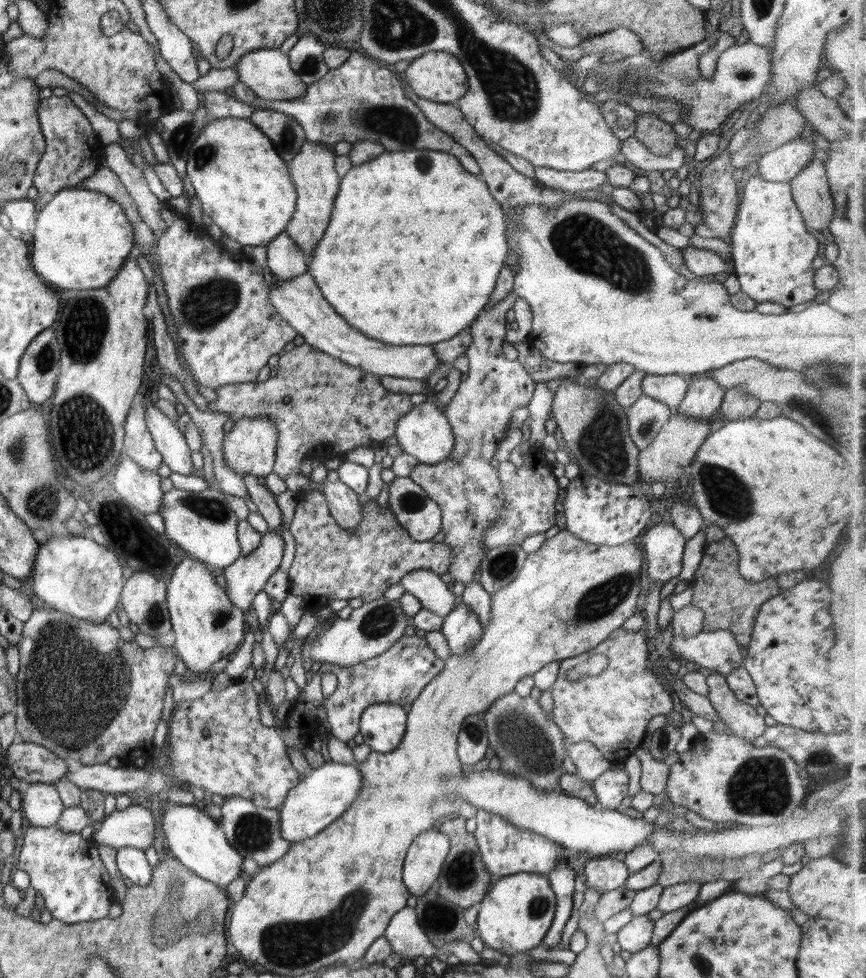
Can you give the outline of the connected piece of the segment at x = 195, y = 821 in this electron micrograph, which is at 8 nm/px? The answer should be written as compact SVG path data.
M166 799L164 803L162 828L168 839L168 846L170 852L176 857L186 868L189 868L194 874L204 878L208 882L218 885L221 889L228 894L228 884L232 880L236 880L239 876L244 876L242 869L243 856L232 848L231 843L228 842L225 832L222 830L220 824L208 817L202 809L195 807L194 805L186 806L185 804L172 804Z

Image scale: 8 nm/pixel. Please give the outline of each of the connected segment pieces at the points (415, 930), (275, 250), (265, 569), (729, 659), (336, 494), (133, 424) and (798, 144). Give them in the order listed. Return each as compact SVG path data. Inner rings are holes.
M407 906L392 916L386 927L385 937L391 944L393 952L408 960L416 959L418 956L424 956L426 959L433 956L446 960L448 954L445 949L435 947L430 942L419 925L416 912Z
M286 231L274 238L267 248L268 268L274 277L288 280L307 271L308 258L296 246Z
M269 529L268 532L262 535L260 546L256 550L245 556L241 555L232 566L223 569L223 576L226 577L226 583L228 583L225 591L232 605L235 605L242 611L247 611L249 608L252 608L254 596L264 590L268 578L279 570L284 556L284 548L284 539L277 532L277 529Z
M729 630L700 631L689 637L674 636L670 650L676 659L689 660L724 677L732 670L742 668L746 652Z
M340 479L334 482L324 481L317 485L325 496L329 513L335 518L342 530L357 530L362 522L359 495Z
M145 406L130 407L124 423L124 454L141 469L156 471L163 462L162 455L155 449L155 442L145 421Z
M803 135L764 153L757 162L758 175L768 182L791 181L814 158L813 142Z

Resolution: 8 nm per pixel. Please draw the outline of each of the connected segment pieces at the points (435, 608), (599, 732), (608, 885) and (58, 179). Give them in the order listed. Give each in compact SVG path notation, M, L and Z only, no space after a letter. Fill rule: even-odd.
M412 570L400 585L421 603L423 609L434 612L444 619L456 607L456 596L450 583L442 582L441 576L428 570Z
M621 626L598 646L559 661L560 672L551 690L551 719L570 745L587 740L612 764L624 763L641 746L650 719L672 710L671 690L650 668L647 642L645 627L626 630ZM593 654L604 654L608 658L608 666L599 676L587 676L585 672L586 662ZM574 666L584 667L582 677L576 683L566 682L566 672Z
M600 856L588 858L584 864L584 874L587 886L603 893L624 885L630 872L626 865L614 856Z
M50 96L40 100L37 108L40 129L45 139L45 151L40 157L33 186L42 197L45 193L55 195L65 188L76 188L83 180L98 170L103 159L103 145L98 140L88 118L80 111L69 96Z

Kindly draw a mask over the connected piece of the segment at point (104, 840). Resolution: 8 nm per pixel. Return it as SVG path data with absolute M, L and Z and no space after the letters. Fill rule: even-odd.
M142 805L115 809L98 822L91 838L98 846L132 847L145 851L154 844L154 818Z

